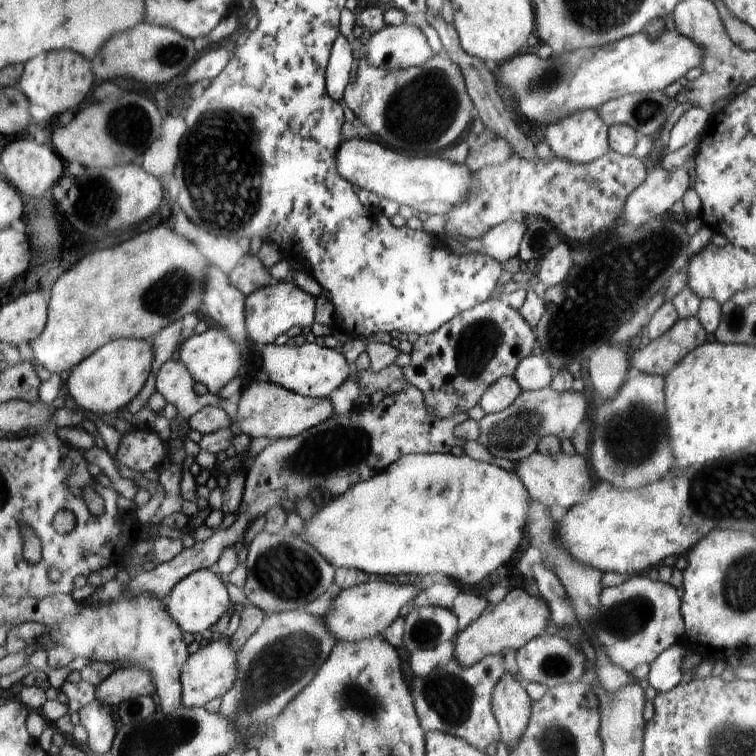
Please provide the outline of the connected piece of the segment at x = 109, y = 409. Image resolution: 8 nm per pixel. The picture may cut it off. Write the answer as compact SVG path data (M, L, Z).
M120 338L104 344L99 351L88 356L76 367L66 386L75 399L78 410L111 414L120 412L144 388L152 370L154 348L146 340Z

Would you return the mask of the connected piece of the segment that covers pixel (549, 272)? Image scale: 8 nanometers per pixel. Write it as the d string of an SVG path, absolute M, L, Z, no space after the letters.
M561 242L552 248L542 261L537 263L536 276L541 283L548 287L556 286L566 280L572 268L572 254L570 246L566 242Z

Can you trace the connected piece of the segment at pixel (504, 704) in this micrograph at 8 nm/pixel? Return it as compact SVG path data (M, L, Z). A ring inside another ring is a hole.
M507 674L500 680L500 688L496 688L496 700L491 700L491 707L496 708L495 719L499 723L502 742L508 750L524 736L533 704L523 681L518 677Z

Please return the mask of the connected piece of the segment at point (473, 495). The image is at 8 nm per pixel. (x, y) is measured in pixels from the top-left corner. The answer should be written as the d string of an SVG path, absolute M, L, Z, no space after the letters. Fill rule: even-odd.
M408 453L371 480L354 484L342 496L333 496L328 504L318 501L318 510L304 522L301 536L336 569L354 569L391 579L415 575L427 580L431 575L444 574L465 589L466 584L478 584L504 566L518 550L530 502L519 476L495 464L473 460L466 454Z

